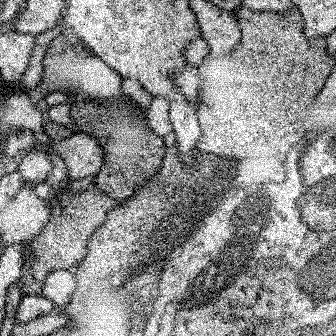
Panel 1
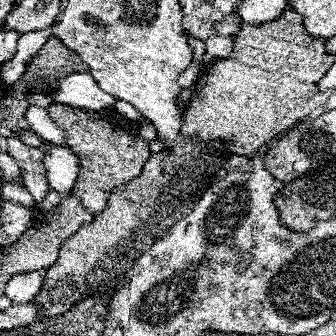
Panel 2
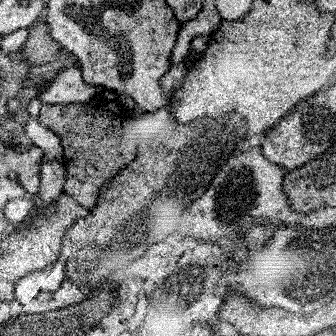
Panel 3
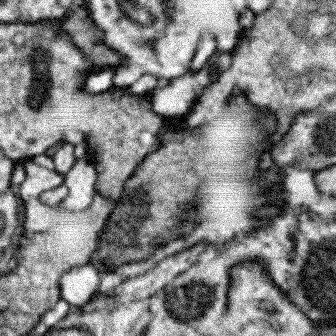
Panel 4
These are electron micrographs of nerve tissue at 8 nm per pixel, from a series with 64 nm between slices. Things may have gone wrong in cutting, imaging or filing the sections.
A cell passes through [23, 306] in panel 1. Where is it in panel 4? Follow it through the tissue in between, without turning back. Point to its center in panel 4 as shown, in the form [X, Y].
[59, 313]

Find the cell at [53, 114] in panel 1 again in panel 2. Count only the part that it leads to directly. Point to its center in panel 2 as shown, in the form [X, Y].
[37, 117]

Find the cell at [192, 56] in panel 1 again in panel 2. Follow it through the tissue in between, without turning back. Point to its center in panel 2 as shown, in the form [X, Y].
[189, 76]

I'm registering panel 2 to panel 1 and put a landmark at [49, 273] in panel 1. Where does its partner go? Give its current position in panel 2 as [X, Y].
[13, 274]

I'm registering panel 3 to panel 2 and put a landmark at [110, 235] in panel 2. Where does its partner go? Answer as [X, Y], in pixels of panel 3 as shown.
[124, 206]

